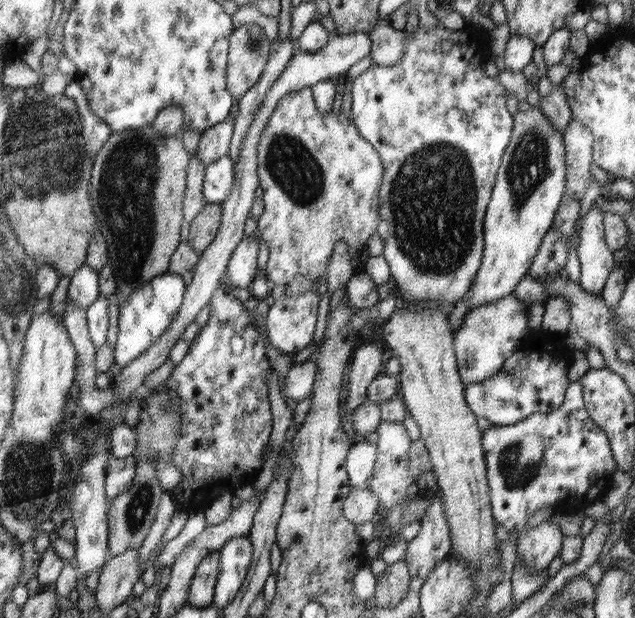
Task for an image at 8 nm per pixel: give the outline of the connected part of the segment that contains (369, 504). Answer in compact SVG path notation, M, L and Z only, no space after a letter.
M368 486L351 487L343 501L343 514L356 525L369 522L379 514L379 498Z

